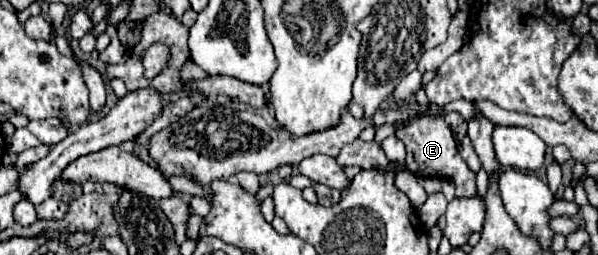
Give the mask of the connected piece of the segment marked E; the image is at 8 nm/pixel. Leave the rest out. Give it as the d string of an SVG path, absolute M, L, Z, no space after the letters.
M417 118L401 128L397 128L395 136L405 142L407 160L405 166L415 176L421 178L451 178L455 182L455 196L475 196L475 174L467 168L465 160L457 152L457 140L453 138L451 128L443 122L443 118Z

